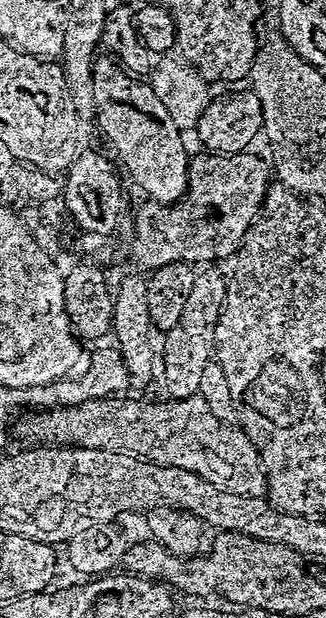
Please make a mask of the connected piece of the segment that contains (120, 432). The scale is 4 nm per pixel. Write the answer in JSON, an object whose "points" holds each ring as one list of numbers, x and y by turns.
{"points":[[132,396,98,398,85,400,85,404,76,406,58,406,56,410,40,409,31,412,27,418,27,426,39,444,57,446,84,446,97,448,105,452,117,452,125,456,133,456,145,462,155,462,158,466,173,468,189,468,189,472,197,472,209,484,223,486,229,492,237,492,241,496,262,498,267,493,267,473,263,471,263,461,259,458,255,446,234,425,217,420,213,412,209,412,209,404,201,397,177,398,167,402,138,402]]}

